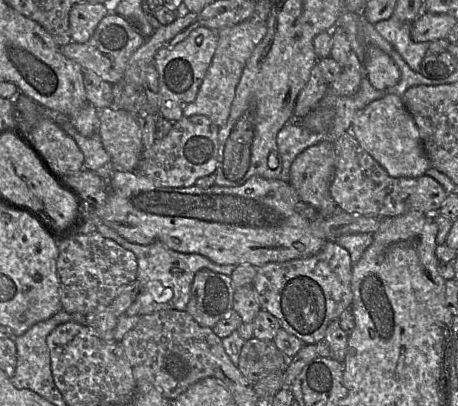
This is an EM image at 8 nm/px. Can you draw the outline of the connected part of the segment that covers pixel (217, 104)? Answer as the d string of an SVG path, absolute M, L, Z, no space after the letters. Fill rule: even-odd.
M249 18L235 25L219 29L218 44L212 62L199 87L195 101L185 106L183 116L205 115L219 128L223 127L228 120L236 87L245 64L266 33L266 21Z

